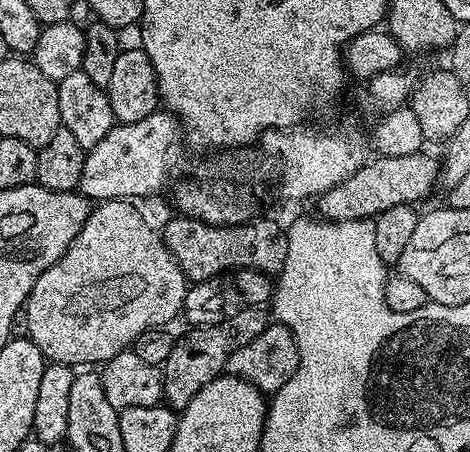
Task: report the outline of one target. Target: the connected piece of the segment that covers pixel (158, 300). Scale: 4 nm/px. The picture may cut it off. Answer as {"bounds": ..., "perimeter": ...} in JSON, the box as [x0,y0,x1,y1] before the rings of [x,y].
{"bounds":[24,199,188,365],"perimeter":[[[108,199],[99,202],[91,210],[88,221],[82,226],[80,233],[74,238],[72,245],[64,253],[64,257],[60,257],[60,261],[56,261],[56,265],[52,265],[44,273],[40,273],[40,277],[36,281],[32,293],[26,298],[24,313],[28,317],[28,337],[38,346],[40,353],[47,361],[52,363],[68,363],[71,365],[104,365],[112,357],[116,357],[116,353],[127,350],[133,344],[134,339],[140,337],[140,333],[144,329],[170,325],[170,322],[177,315],[179,318],[180,312],[185,308],[186,288],[188,286],[186,274],[183,273],[180,265],[175,261],[173,253],[166,247],[161,234],[157,230],[153,231],[146,224],[145,217],[133,206],[137,207],[133,202],[124,199]]]}

